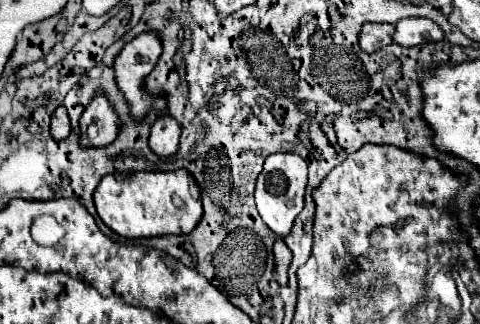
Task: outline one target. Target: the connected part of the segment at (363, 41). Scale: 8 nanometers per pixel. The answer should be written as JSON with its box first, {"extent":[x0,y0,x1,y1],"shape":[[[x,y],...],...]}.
{"extent":[360,23,394,53],"shape":[[[364,23],[360,33],[360,47],[366,53],[374,53],[392,43],[394,25],[388,23]]]}

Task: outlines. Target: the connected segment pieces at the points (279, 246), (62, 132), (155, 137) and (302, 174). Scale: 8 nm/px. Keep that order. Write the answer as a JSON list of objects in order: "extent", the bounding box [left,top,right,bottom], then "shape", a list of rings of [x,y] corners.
[{"extent":[274,239,292,285],"shape":[[[276,239],[274,243],[274,257],[276,257],[276,281],[280,285],[288,283],[288,267],[292,261],[292,251],[286,247],[282,239]]]},{"extent":[50,107,70,141],"shape":[[[58,107],[52,115],[52,121],[50,121],[50,135],[60,141],[60,139],[66,139],[70,135],[70,119],[68,119],[68,113],[64,107]]]},{"extent":[148,115,180,159],"shape":[[[164,115],[164,117],[158,117],[156,123],[152,125],[148,143],[150,143],[152,153],[166,159],[166,157],[176,155],[178,139],[180,139],[180,125],[176,123],[176,119]]]},{"extent":[256,153,306,237],"shape":[[[274,153],[264,161],[264,169],[258,175],[256,183],[256,207],[262,221],[278,235],[284,237],[294,225],[296,215],[304,207],[304,189],[306,189],[306,161],[296,153]]]}]

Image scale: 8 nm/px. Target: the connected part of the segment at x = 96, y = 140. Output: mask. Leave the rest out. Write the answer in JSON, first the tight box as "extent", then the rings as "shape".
{"extent":[80,95,116,147],"shape":[[[98,95],[80,117],[80,145],[82,147],[108,147],[116,135],[116,113],[108,99]]]}

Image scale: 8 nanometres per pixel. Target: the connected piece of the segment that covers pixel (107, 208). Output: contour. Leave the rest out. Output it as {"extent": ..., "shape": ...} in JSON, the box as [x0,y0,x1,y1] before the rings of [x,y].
{"extent":[94,171,202,239],"shape":[[[140,171],[106,175],[94,191],[94,205],[100,219],[118,235],[128,239],[188,235],[202,219],[202,203],[190,195],[190,173],[178,171]]]}

